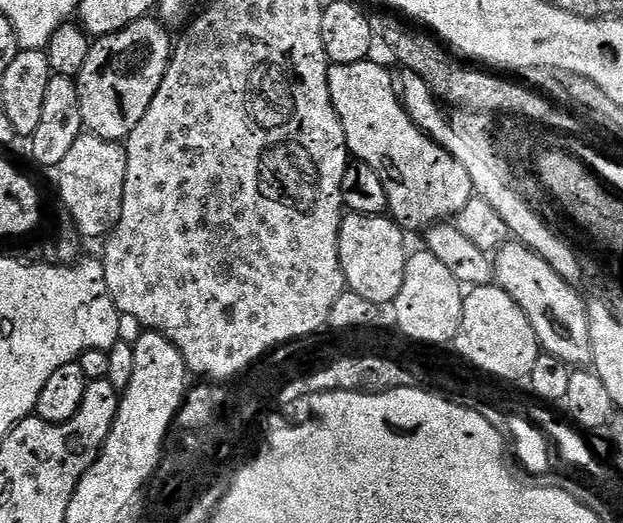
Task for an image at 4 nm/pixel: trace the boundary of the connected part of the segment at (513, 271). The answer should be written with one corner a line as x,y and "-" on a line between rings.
505,243
496,250
492,258
492,280
497,288
501,289
508,295
511,300
514,297
521,297
521,301
529,301
529,305
537,305
545,293
553,293
553,301
569,301
569,305
561,305
561,309
553,309
553,313
561,313
561,325
565,329
581,329
581,333
588,336
588,317
586,314
586,302
581,302
581,297
576,293
574,286
563,280
559,274
545,262
540,255
533,253
527,246
520,243

